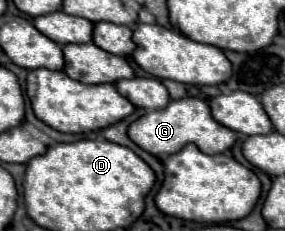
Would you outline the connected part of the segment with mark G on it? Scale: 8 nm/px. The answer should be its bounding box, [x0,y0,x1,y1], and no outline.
[127,98,237,158]

